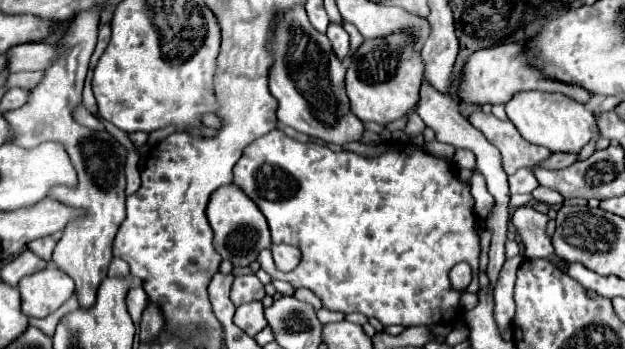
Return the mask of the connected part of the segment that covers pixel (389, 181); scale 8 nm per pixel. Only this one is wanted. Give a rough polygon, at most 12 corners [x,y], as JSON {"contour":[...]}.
{"contour":[[282,130],[234,166],[334,312],[452,324],[474,198],[446,158]]}

